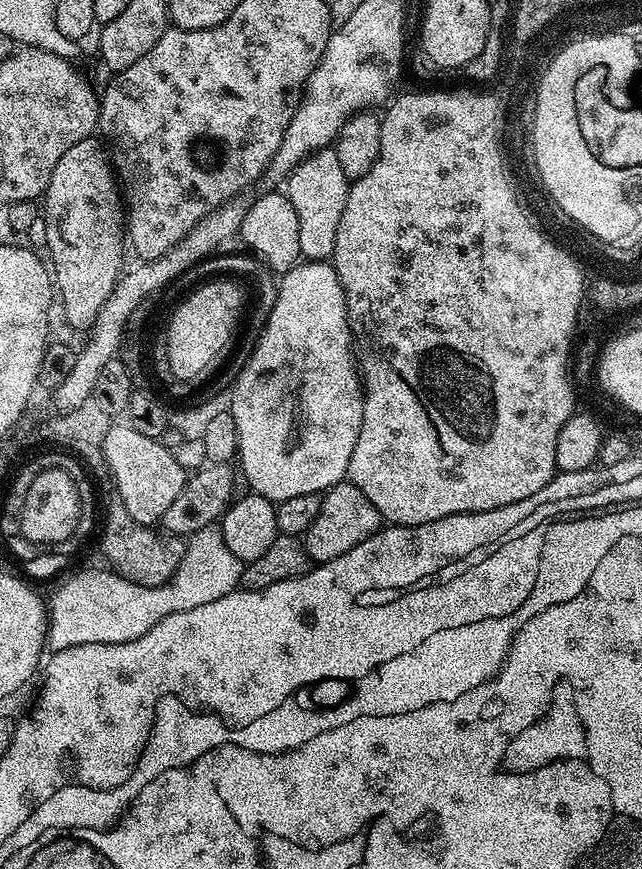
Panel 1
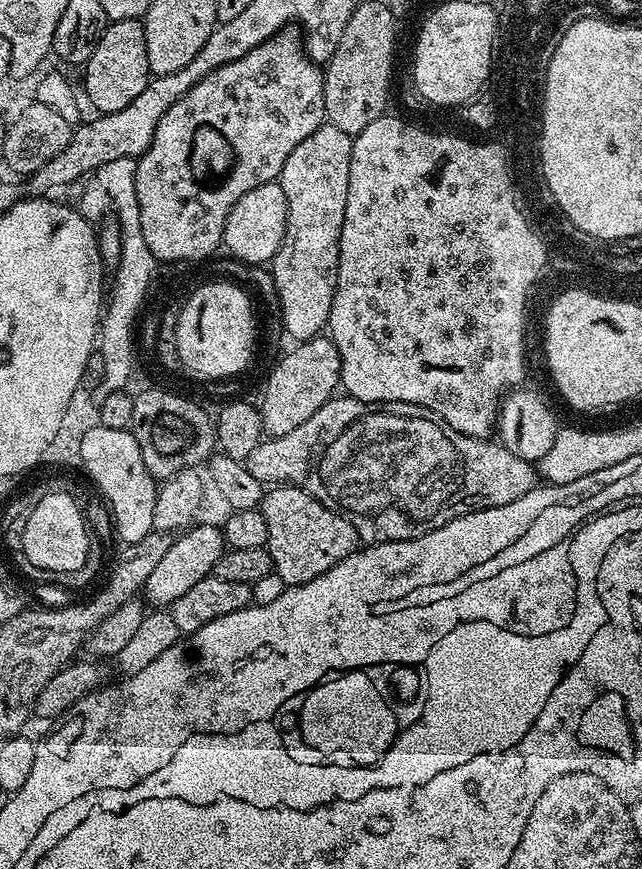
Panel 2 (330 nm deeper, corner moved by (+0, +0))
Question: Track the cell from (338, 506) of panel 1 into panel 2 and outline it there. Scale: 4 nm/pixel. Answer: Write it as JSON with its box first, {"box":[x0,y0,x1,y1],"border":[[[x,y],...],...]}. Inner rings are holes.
{"box":[258,487,361,585],"border":[[[269,487],[258,507],[262,518],[266,518],[266,547],[275,579],[280,579],[281,585],[305,584],[326,574],[326,570],[338,566],[338,562],[357,551],[361,543],[359,534],[345,516],[300,488]]]}

